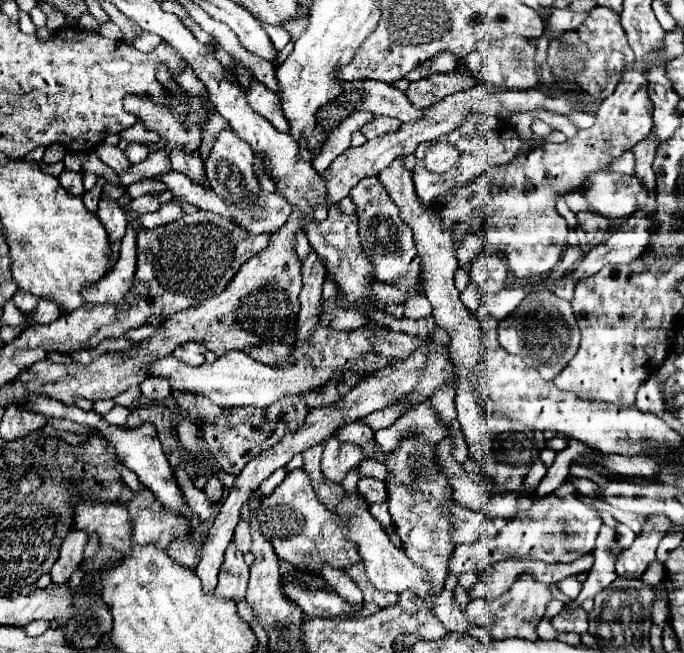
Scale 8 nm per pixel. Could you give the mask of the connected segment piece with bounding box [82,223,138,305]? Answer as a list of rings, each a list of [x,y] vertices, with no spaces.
[[[128,223],[126,235],[120,245],[118,261],[114,263],[112,271],[108,271],[108,275],[104,275],[104,279],[84,287],[84,291],[82,291],[84,299],[88,299],[88,303],[94,303],[94,305],[120,303],[120,299],[124,299],[124,295],[128,295],[128,291],[132,291],[134,271],[136,271],[136,255],[138,255],[136,233],[134,233],[132,225]]]

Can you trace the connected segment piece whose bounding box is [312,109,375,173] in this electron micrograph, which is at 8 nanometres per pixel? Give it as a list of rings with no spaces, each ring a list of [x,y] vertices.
[[[358,109],[354,111],[350,117],[346,117],[332,133],[330,133],[330,139],[328,143],[322,147],[320,155],[316,157],[316,161],[312,161],[314,169],[318,173],[322,173],[326,169],[326,165],[332,163],[332,159],[336,159],[346,147],[350,147],[350,135],[354,131],[360,131],[364,123],[368,123],[370,119],[373,119],[375,115],[370,111],[363,111]]]

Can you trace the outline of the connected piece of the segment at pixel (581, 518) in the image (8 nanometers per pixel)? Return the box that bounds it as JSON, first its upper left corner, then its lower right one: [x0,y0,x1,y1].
[448,479,602,575]

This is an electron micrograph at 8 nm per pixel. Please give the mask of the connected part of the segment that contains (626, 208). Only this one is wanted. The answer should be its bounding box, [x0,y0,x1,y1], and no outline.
[588,171,650,219]

